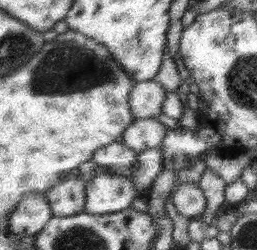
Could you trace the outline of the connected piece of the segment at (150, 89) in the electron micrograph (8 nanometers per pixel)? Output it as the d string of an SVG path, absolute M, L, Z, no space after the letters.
M155 79L139 81L130 92L129 107L134 119L158 117L168 91Z

